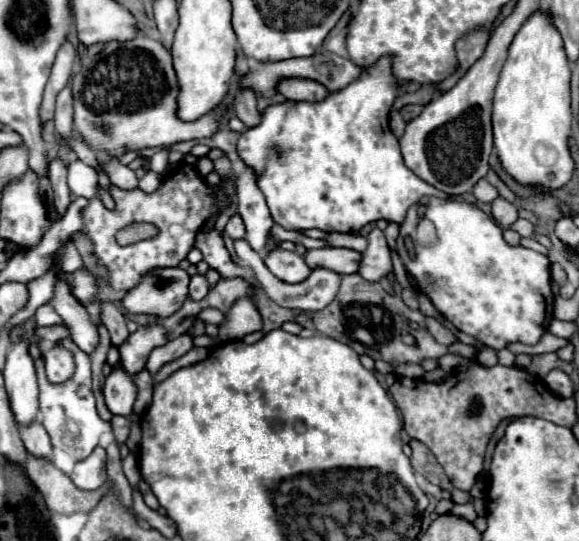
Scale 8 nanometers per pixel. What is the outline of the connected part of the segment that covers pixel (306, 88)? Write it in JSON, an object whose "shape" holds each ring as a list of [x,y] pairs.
{"shape":[[[289,78],[279,82],[279,92],[291,102],[321,102],[329,96],[329,90],[315,82],[303,78]]]}

